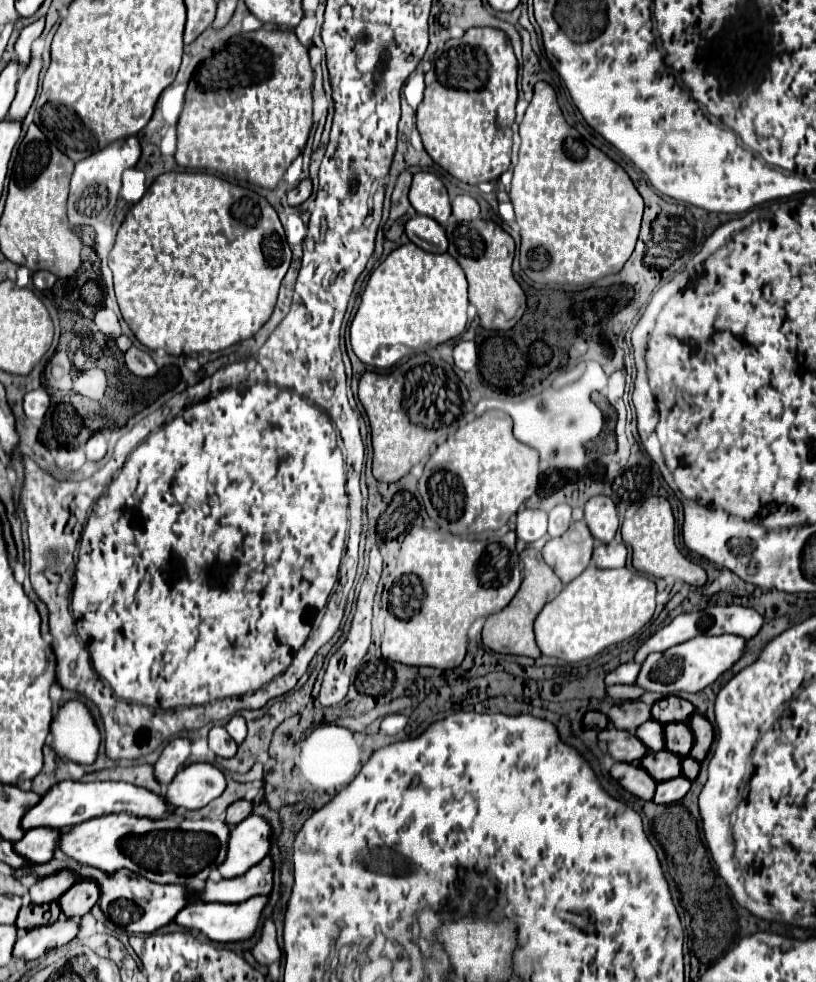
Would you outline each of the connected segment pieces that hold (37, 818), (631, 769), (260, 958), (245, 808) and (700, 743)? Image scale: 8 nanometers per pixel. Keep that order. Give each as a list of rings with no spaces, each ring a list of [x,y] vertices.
[[[65,780],[55,784],[37,806],[33,806],[25,816],[21,826],[25,830],[39,828],[39,826],[49,826],[57,830],[65,830],[69,826],[87,822],[97,816],[105,814],[133,814],[137,818],[149,818],[149,820],[163,820],[175,814],[175,810],[169,806],[167,798],[161,794],[155,794],[147,788],[127,784],[127,782],[75,782],[75,780]]]
[[[617,762],[611,770],[609,770],[611,778],[615,778],[627,792],[631,792],[633,796],[641,798],[641,800],[651,800],[655,794],[655,786],[657,782],[653,782],[653,778],[649,778],[649,774],[645,774],[645,770],[641,770],[637,764],[623,764]]]
[[[271,920],[265,922],[263,930],[261,930],[261,938],[259,942],[253,946],[253,956],[255,960],[261,964],[261,966],[271,966],[273,962],[281,962],[283,958],[283,952],[277,944],[277,930],[275,930],[275,924]]]
[[[237,800],[227,808],[227,822],[229,826],[235,826],[243,822],[249,814],[253,812],[253,802],[251,800]]]
[[[695,712],[689,718],[689,728],[693,732],[693,748],[691,748],[689,754],[697,762],[701,762],[707,756],[709,748],[711,748],[711,742],[713,742],[713,726],[707,722],[705,716],[701,716],[701,714]]]

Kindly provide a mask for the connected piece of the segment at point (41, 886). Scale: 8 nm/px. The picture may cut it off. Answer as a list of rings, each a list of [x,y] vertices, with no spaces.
[[[63,868],[59,872],[53,872],[45,878],[37,878],[37,882],[31,886],[31,902],[33,904],[45,904],[61,898],[63,892],[67,892],[77,882],[77,872]]]

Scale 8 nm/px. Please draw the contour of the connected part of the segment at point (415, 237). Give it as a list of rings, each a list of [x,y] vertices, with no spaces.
[[[415,216],[405,224],[409,240],[425,252],[447,252],[447,236],[439,222],[429,216]]]

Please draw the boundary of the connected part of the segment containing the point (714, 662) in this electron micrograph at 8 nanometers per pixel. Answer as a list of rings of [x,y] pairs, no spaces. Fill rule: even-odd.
[[[723,634],[723,636],[701,636],[691,638],[689,642],[677,644],[665,652],[649,654],[641,666],[641,672],[635,680],[647,692],[661,692],[661,694],[681,694],[681,692],[699,692],[705,686],[713,684],[725,670],[729,670],[743,654],[745,640]]]

